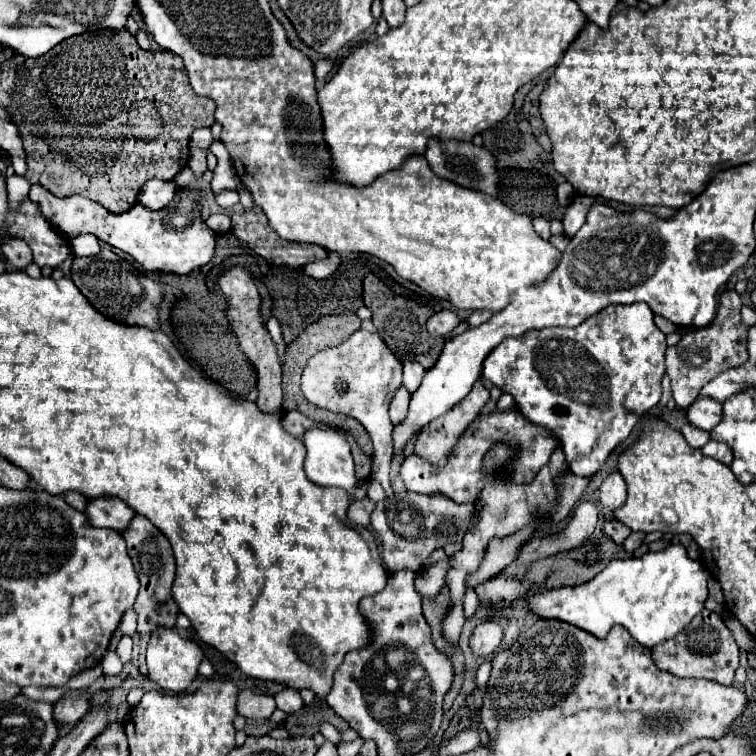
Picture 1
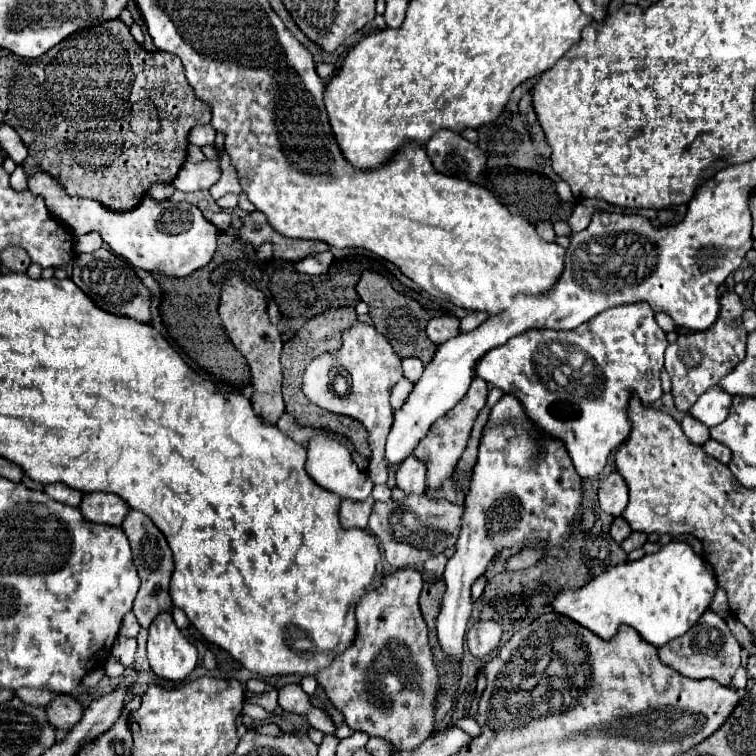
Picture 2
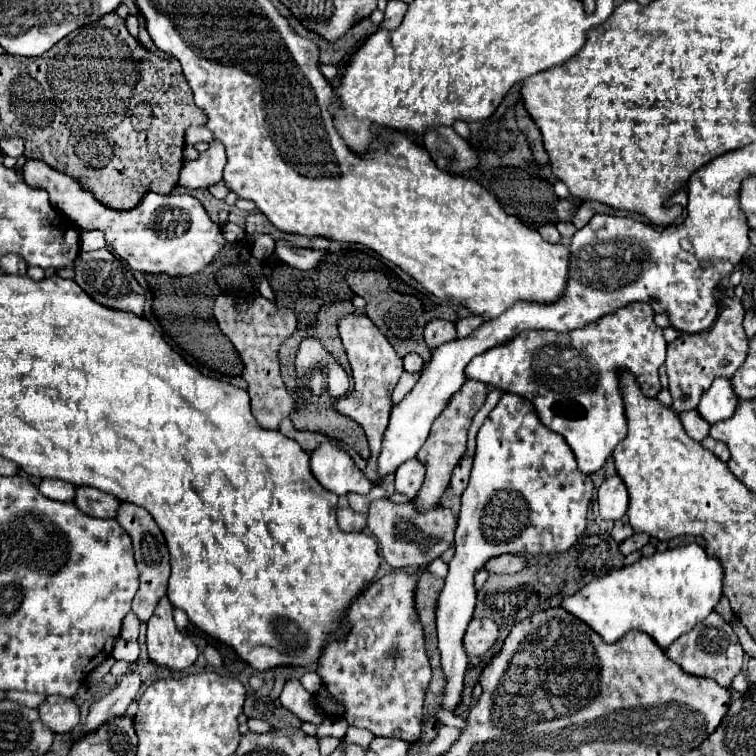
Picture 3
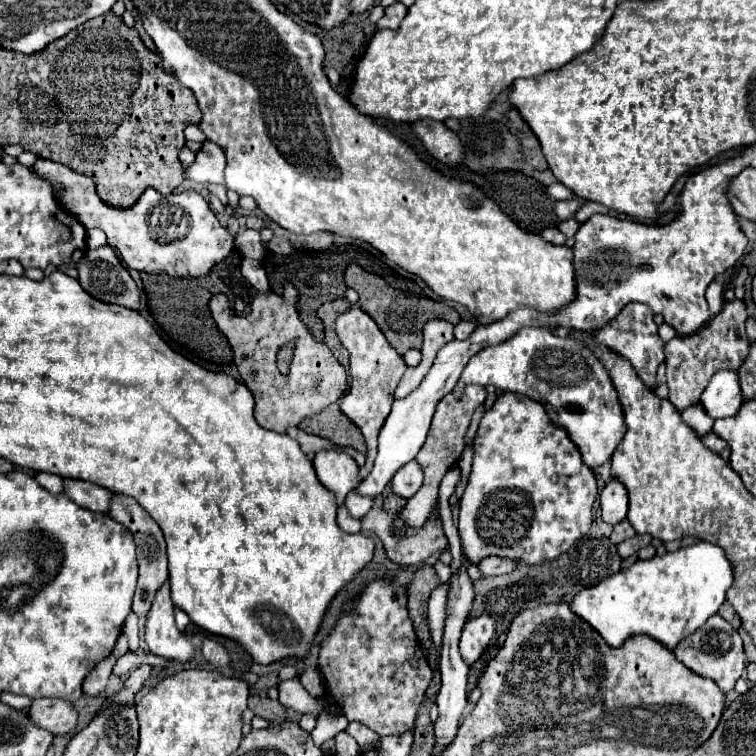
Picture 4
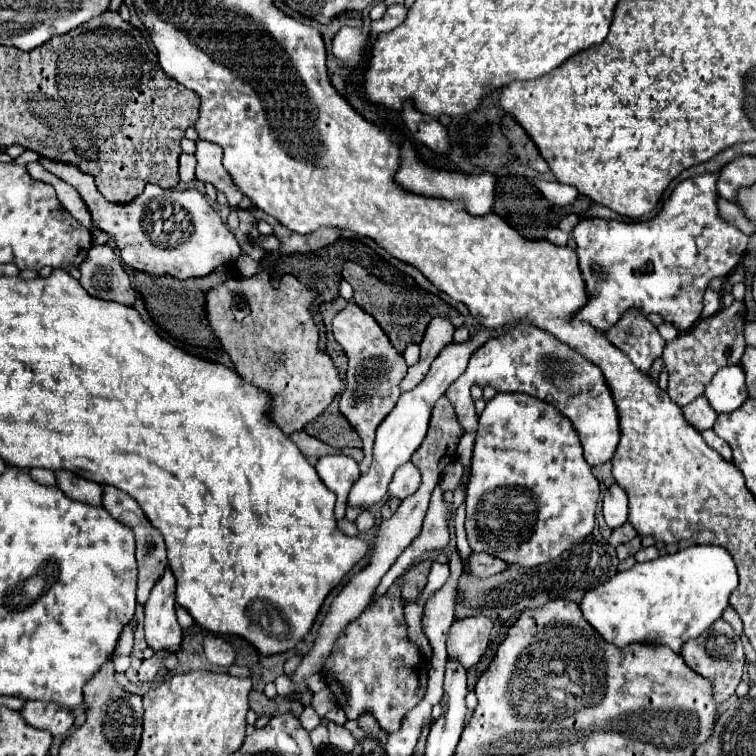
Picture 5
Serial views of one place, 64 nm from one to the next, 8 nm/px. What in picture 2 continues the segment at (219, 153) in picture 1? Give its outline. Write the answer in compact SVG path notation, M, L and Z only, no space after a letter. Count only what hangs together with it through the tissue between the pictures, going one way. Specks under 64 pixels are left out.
M224 154L224 156L222 156L222 178L210 188L210 194L218 200L218 198L222 198L222 196L228 194L228 192L240 194L240 184L238 184L238 180L236 180L234 168L230 166L230 158Z

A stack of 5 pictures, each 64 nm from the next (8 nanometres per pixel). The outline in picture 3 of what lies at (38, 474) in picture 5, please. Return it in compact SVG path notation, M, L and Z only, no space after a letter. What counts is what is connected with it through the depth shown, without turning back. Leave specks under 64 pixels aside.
M42 478L40 492L56 500L74 500L74 486L64 480L56 480L56 478Z

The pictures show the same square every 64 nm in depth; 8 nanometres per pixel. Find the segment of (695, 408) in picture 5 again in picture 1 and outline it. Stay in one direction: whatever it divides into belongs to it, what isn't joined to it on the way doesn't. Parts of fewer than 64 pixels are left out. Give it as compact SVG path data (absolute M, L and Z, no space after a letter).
M688 422L682 426L682 434L688 440L688 444L692 444L692 448L702 448L710 440L708 432L704 432L700 428L692 428L692 424L688 424Z

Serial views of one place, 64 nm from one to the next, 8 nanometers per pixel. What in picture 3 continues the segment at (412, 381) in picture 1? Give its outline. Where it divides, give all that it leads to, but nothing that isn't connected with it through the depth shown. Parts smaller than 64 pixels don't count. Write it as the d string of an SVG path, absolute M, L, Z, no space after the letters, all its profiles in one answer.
M416 354L404 356L404 370L408 370L408 372L420 372L422 366L424 366L424 360L420 356L416 356Z

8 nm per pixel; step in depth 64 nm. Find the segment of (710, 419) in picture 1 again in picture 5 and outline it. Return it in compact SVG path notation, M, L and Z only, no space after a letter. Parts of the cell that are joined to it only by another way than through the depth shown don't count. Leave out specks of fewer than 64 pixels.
M740 364L720 368L720 372L716 372L712 382L704 390L704 396L718 414L740 408L748 398L748 390L744 388L744 370L740 368Z

